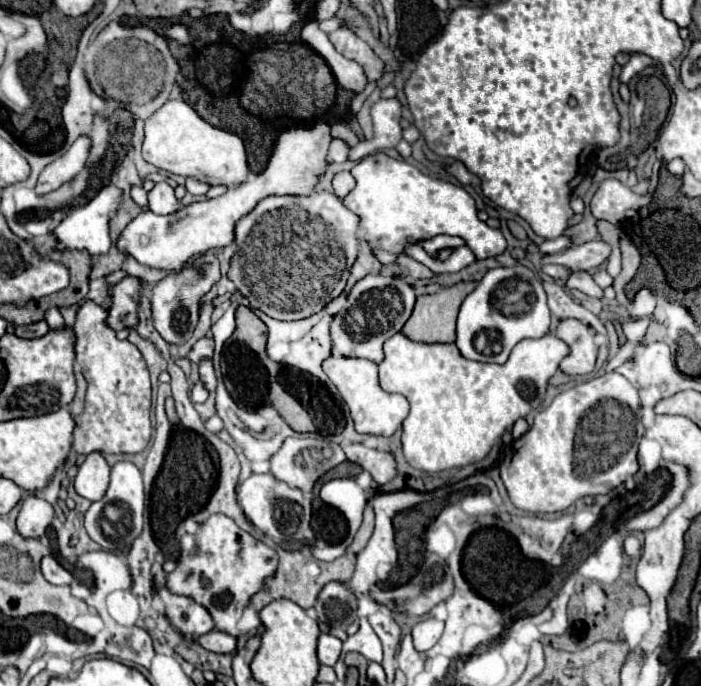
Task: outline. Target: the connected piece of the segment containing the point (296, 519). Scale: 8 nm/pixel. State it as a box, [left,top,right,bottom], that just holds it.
[237,473,313,543]

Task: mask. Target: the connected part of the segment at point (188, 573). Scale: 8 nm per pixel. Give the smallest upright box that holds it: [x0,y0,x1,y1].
[167,513,277,637]

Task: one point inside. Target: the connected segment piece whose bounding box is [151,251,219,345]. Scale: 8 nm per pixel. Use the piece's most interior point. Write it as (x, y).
(175, 303)

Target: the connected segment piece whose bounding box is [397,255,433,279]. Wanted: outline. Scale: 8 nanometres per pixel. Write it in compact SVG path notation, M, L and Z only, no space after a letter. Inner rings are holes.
M399 255L399 261L397 261L397 263L403 265L403 267L407 267L409 273L411 273L415 279L429 279L429 277L433 277L433 273L431 273L427 267L419 265L417 261L413 261L413 259L405 257L405 255Z

